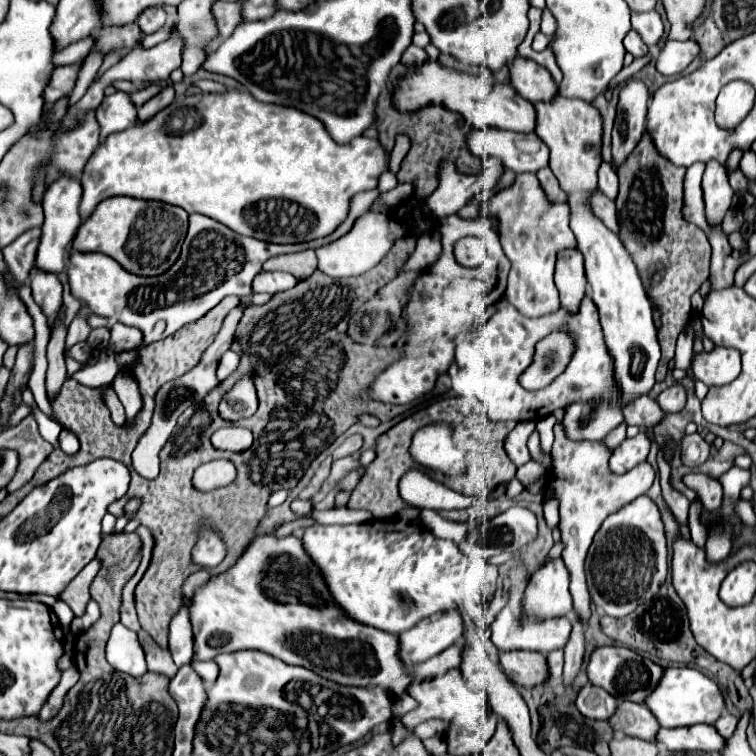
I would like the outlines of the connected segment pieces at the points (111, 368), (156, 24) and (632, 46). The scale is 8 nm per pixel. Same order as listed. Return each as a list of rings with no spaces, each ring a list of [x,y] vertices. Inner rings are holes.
[[[102,349],[98,363],[94,363],[94,365],[88,363],[78,373],[68,375],[68,379],[76,379],[78,383],[82,383],[86,387],[92,387],[92,389],[106,387],[106,385],[110,385],[114,381],[114,377],[120,371],[114,357],[116,357],[116,353],[112,349]]]
[[[148,7],[138,15],[136,23],[140,25],[140,29],[144,29],[146,35],[156,33],[166,23],[166,11],[162,7]]]
[[[630,31],[630,33],[626,35],[624,47],[626,47],[626,51],[632,53],[634,57],[644,57],[644,55],[648,55],[648,51],[650,51],[648,45],[644,45],[644,41],[640,39],[640,35],[638,35],[636,31]]]

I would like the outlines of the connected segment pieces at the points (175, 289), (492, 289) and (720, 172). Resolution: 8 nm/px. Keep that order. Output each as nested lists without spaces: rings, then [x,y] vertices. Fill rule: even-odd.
[[[190,215],[184,251],[166,273],[140,277],[126,271],[104,253],[72,251],[68,281],[72,295],[86,303],[92,313],[138,327],[144,335],[142,343],[148,345],[168,337],[192,321],[198,321],[226,295],[252,295],[252,279],[262,271],[262,263],[266,259],[308,247],[310,245],[306,243],[300,243],[298,247],[264,243],[252,237],[242,237],[206,215]]]
[[[452,215],[440,219],[438,229],[442,231],[442,257],[426,271],[422,271],[422,277],[412,287],[412,301],[406,307],[406,317],[410,321],[410,335],[404,343],[406,357],[402,357],[376,377],[376,381],[368,389],[368,399],[400,405],[428,393],[434,387],[438,373],[444,373],[454,359],[452,339],[460,331],[482,329],[484,311],[494,305],[506,291],[508,259],[504,257],[499,237],[486,217],[466,221],[458,215]],[[477,235],[486,240],[488,259],[482,263],[482,267],[464,267],[454,257],[454,243],[462,237]]]
[[[708,161],[704,171],[704,203],[706,203],[706,217],[712,225],[718,225],[726,211],[732,205],[734,189],[728,183],[728,171],[718,161]]]

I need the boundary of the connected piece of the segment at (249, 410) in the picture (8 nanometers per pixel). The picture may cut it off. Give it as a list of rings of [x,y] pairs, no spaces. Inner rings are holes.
[[[246,375],[220,401],[220,417],[226,421],[238,421],[250,417],[254,411],[256,411],[256,391],[250,375]]]

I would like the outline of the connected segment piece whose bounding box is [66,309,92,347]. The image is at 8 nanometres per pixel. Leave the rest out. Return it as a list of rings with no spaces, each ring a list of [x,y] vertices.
[[[82,309],[82,311],[74,317],[74,321],[70,323],[70,327],[68,327],[66,347],[76,345],[78,341],[86,341],[86,339],[88,339],[88,335],[90,335],[90,331],[92,331],[92,327],[88,325],[88,315],[86,315],[86,311]]]

